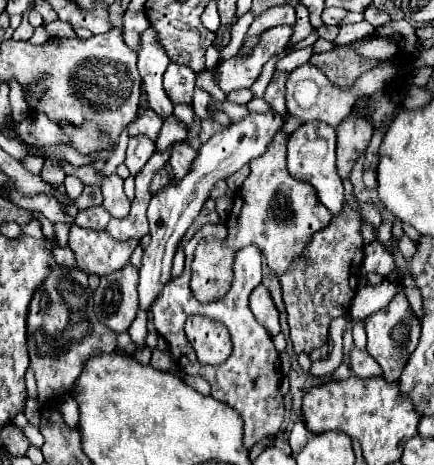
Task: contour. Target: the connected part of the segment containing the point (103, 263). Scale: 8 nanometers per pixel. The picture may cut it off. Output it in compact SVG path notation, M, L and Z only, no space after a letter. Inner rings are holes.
M72 225L68 245L76 253L78 267L90 275L104 275L122 269L134 251L132 239L116 241L108 231L92 231Z

